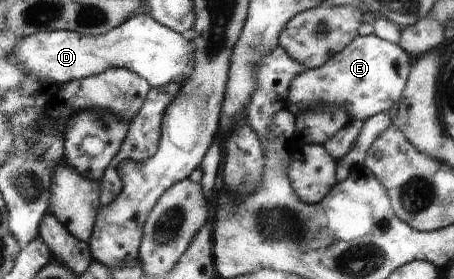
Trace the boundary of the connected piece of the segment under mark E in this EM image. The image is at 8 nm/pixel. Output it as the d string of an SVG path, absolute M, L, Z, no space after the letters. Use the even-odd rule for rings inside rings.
M374 34L357 36L323 66L307 68L291 81L287 109L297 116L316 109L317 105L337 105L348 112L351 120L364 121L387 112L401 98L405 80L411 76L409 72L412 72L411 58L404 47L389 44Z

